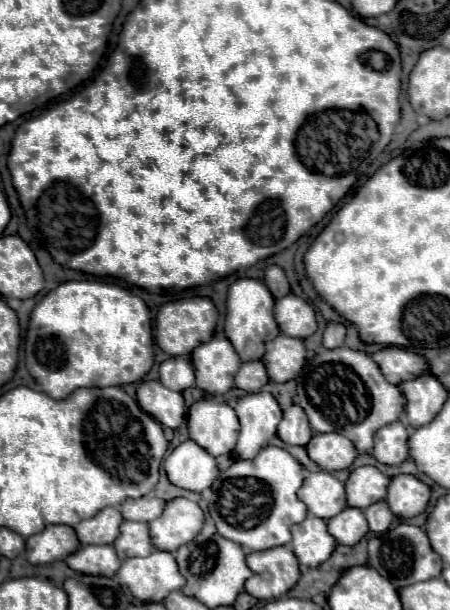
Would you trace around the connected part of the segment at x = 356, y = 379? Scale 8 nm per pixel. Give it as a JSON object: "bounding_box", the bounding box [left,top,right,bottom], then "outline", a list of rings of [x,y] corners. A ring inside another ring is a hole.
{"bounding_box":[299,345,407,453],"outline":[[[345,345],[325,349],[307,363],[305,373],[299,377],[299,397],[313,431],[347,435],[361,453],[373,449],[375,431],[397,421],[407,403],[399,387],[383,379],[379,365],[367,353]]]}

